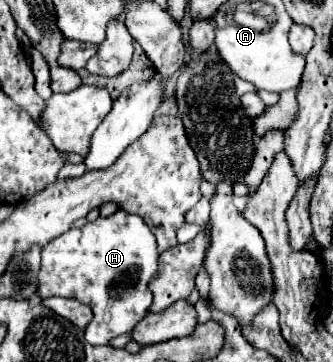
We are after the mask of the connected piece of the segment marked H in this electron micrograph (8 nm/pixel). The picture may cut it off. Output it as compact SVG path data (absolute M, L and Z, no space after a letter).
M116 211L110 217L98 217L94 223L86 223L82 229L66 231L42 249L36 297L70 297L90 305L94 311L94 319L92 325L86 327L86 341L92 345L108 345L112 337L130 333L134 325L148 313L148 307L152 305L152 291L148 291L148 283L156 275L156 271L158 251L152 231L138 215Z

